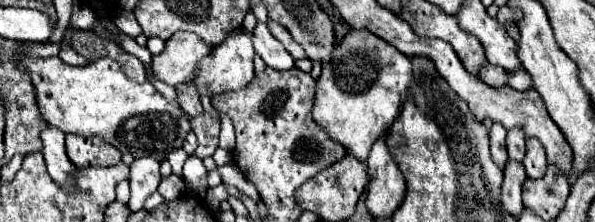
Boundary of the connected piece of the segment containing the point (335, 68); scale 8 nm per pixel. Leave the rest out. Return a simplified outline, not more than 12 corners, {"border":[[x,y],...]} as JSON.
{"border":[[352,29],[322,65],[312,117],[366,161],[398,117],[406,55]]}

